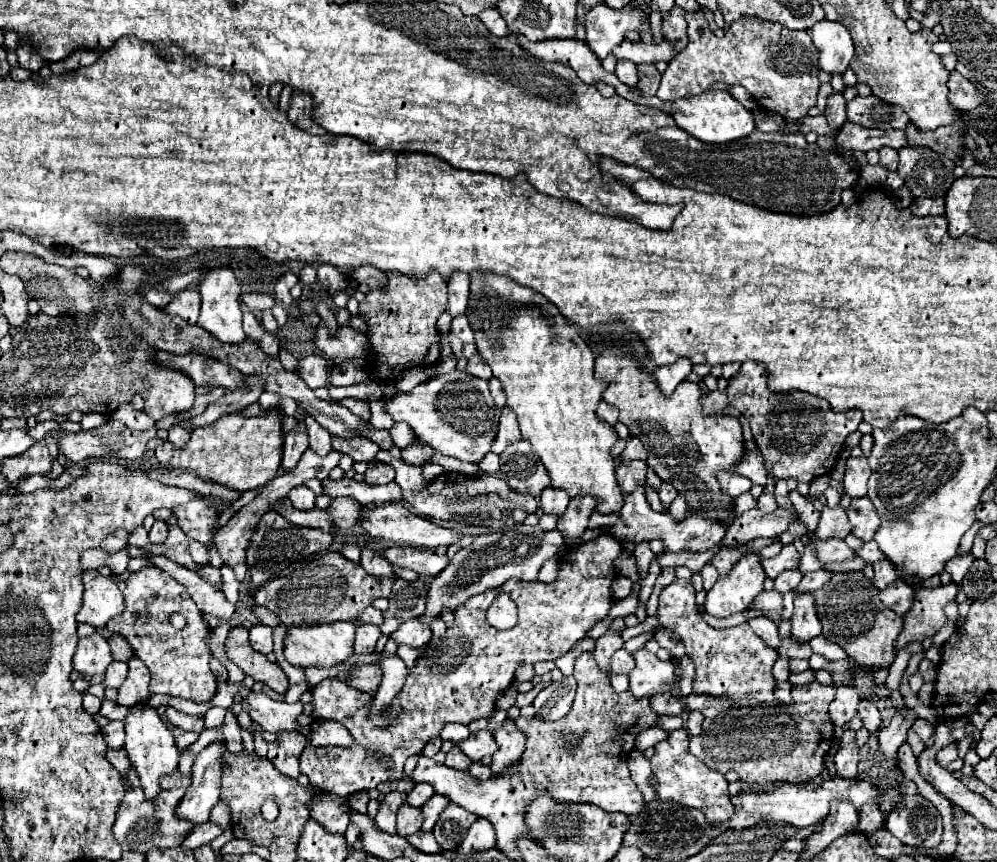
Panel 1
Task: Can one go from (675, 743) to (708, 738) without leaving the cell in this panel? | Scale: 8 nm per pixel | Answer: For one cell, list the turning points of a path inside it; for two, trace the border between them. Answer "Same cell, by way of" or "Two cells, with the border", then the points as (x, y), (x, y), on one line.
Two cells, with the border (690, 736), (687, 749), (709, 769), (718, 771), (725, 776)

